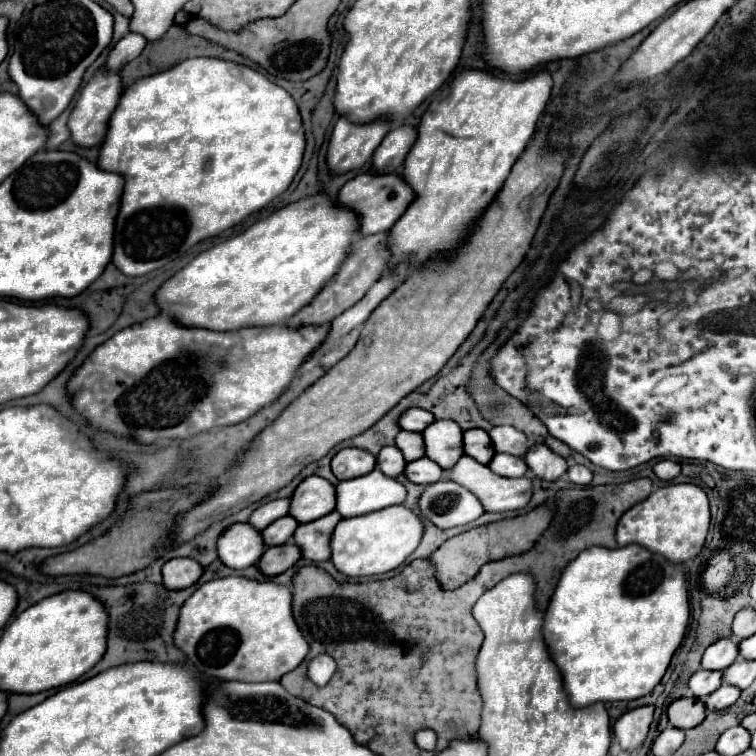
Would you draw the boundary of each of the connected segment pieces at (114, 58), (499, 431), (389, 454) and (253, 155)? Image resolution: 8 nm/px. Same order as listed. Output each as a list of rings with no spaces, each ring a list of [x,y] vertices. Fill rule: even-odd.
[[[129,32],[127,36],[123,36],[115,48],[109,52],[109,58],[105,62],[105,66],[109,66],[109,70],[119,70],[121,66],[125,66],[127,62],[131,62],[133,58],[137,58],[141,54],[141,50],[145,48],[145,38],[141,38],[141,34],[133,34]]]
[[[495,426],[491,432],[491,442],[495,452],[505,452],[523,458],[529,450],[529,442],[521,430],[513,430],[513,426]]]
[[[385,446],[377,456],[377,466],[383,474],[397,478],[399,474],[403,474],[407,462],[405,462],[405,458],[397,446]]]
[[[189,58],[175,68],[169,68],[165,72],[147,76],[137,80],[131,88],[127,88],[121,96],[121,102],[111,116],[109,122],[109,134],[101,144],[99,152],[99,168],[107,172],[117,172],[125,176],[125,192],[121,196],[121,210],[117,216],[117,228],[115,228],[115,250],[113,250],[113,264],[127,276],[143,276],[153,270],[163,268],[167,262],[175,260],[181,256],[185,250],[195,246],[197,242],[217,236],[219,232],[235,226],[239,220],[243,220],[247,214],[263,208],[269,204],[275,196],[283,194],[289,184],[293,182],[295,174],[299,172],[303,164],[303,152],[305,152],[305,130],[303,130],[303,120],[299,114],[299,108],[291,94],[283,90],[281,86],[273,84],[267,80],[261,72],[229,62],[229,60],[219,60],[219,58]]]

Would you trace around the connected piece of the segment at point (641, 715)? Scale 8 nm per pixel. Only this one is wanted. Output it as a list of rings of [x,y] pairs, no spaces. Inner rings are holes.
[[[641,706],[625,712],[613,726],[613,734],[623,750],[637,750],[647,738],[653,720],[653,706]]]

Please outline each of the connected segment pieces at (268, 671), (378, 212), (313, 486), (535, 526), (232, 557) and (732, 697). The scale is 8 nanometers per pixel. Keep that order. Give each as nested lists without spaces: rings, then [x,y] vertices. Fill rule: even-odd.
[[[227,576],[201,584],[181,606],[175,644],[187,654],[187,660],[199,672],[221,680],[241,682],[279,680],[285,672],[295,670],[309,652],[293,618],[293,590],[275,582],[259,582],[243,576]]]
[[[363,172],[363,174],[357,174],[355,178],[351,178],[339,190],[339,202],[359,212],[359,216],[361,216],[361,228],[359,230],[365,236],[389,230],[401,218],[401,214],[409,208],[413,198],[415,198],[413,188],[405,182],[405,178],[401,178],[399,172],[395,172],[395,174]]]
[[[309,476],[293,492],[289,514],[303,524],[333,512],[335,506],[337,506],[335,486],[321,476]]]
[[[545,502],[545,504],[537,506],[535,510],[531,510],[529,514],[523,514],[517,518],[507,518],[507,520],[493,522],[487,526],[479,526],[479,528],[473,528],[469,532],[449,538],[429,556],[433,560],[433,566],[437,568],[439,584],[445,586],[445,590],[455,590],[455,588],[463,586],[465,582],[469,582],[471,578],[475,578],[475,574],[479,572],[479,568],[485,562],[501,560],[501,558],[523,554],[525,550],[531,550],[533,544],[537,542],[537,538],[547,530],[547,526],[553,518],[553,512],[555,512],[555,504]]]
[[[237,522],[219,536],[217,552],[229,568],[243,570],[253,566],[259,562],[261,552],[265,552],[261,530],[249,526],[249,522]]]
[[[723,682],[713,694],[709,694],[705,698],[705,706],[707,706],[707,710],[729,708],[739,698],[739,694],[741,694],[741,690],[737,690],[737,686],[729,686],[727,682]]]

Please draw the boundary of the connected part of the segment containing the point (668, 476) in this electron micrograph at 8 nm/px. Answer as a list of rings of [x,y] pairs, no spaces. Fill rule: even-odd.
[[[659,460],[655,466],[653,466],[653,472],[659,480],[673,480],[679,472],[681,472],[681,466],[673,460]]]

